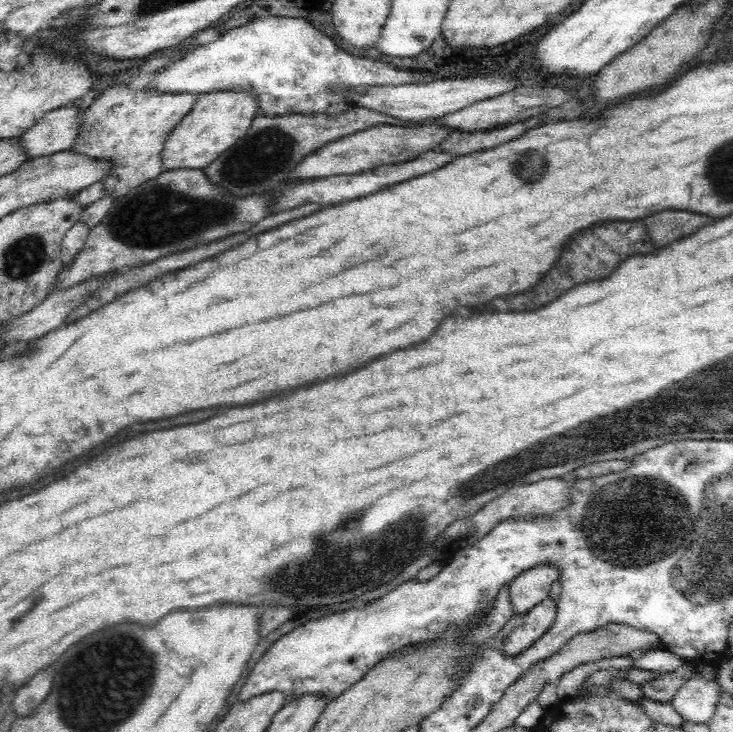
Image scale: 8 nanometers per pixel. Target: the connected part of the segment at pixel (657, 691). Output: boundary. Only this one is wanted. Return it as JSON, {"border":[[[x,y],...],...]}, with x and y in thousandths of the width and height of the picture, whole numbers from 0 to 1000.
{"border":[[[932,904],[925,915],[902,919],[898,926],[879,932],[874,936],[877,951],[895,959],[911,960],[922,944],[947,923],[947,910],[945,904]]]}

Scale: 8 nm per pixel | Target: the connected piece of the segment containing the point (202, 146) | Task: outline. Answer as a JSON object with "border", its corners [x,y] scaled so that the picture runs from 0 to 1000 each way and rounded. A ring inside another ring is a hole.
{"border":[[[314,124],[285,126],[270,135],[261,152],[243,168],[243,172],[226,186],[221,202],[221,227],[229,231],[273,231],[286,225],[310,202],[336,186],[347,164],[355,156],[353,142],[347,130],[336,124],[319,127]]]}

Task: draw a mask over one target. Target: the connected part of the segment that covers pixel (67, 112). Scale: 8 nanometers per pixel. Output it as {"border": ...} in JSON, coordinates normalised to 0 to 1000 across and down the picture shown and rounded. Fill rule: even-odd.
{"border":[[[104,142],[68,150],[25,187],[25,195],[35,206],[38,217],[95,205],[106,186],[111,168],[106,168],[106,161],[112,157]]]}

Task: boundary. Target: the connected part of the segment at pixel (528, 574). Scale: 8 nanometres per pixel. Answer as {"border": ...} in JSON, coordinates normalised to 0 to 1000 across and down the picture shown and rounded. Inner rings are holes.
{"border":[[[731,770],[694,795],[694,824],[700,842],[715,842],[750,811],[753,795],[765,776],[759,770]]]}

